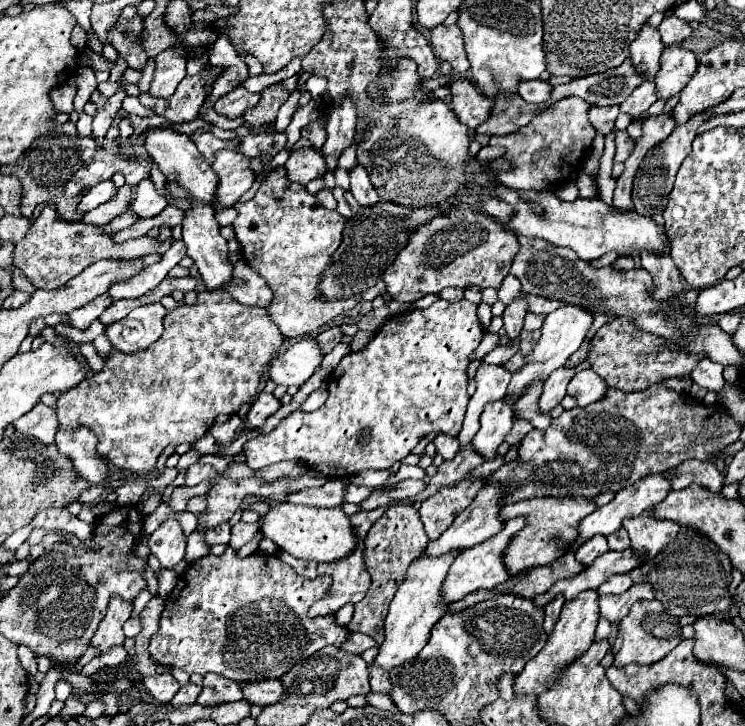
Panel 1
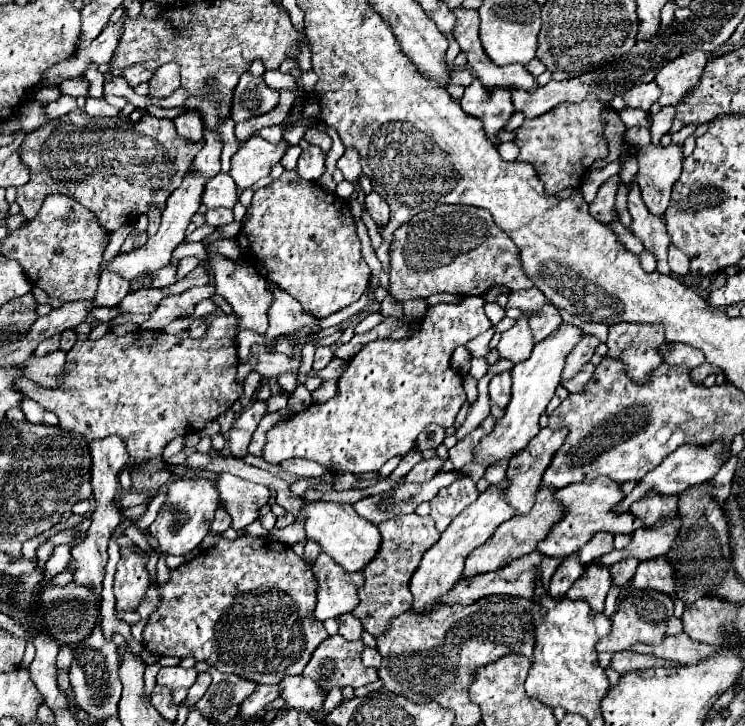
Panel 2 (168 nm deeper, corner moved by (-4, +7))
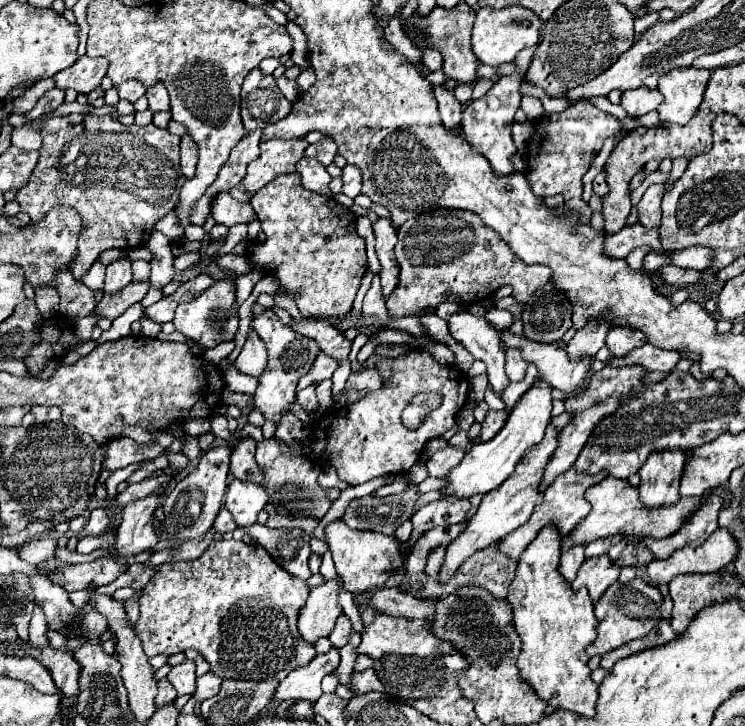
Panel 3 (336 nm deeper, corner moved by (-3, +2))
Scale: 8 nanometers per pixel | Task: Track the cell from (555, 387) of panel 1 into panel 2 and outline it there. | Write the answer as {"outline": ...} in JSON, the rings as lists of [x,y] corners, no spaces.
{"outline":[[[583,334],[581,340],[573,346],[573,350],[567,356],[565,368],[563,368],[563,378],[569,378],[571,374],[577,374],[593,356],[595,348],[601,344],[601,340],[597,336],[591,334]]]}

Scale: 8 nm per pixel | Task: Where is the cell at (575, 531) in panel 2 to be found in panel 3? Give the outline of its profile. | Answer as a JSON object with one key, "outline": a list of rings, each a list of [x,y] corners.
{"outline":[[[606,477],[600,483],[588,487],[586,501],[592,505],[590,513],[574,527],[574,531],[570,531],[570,535],[566,535],[562,539],[560,551],[568,551],[574,545],[586,545],[600,537],[612,537],[616,533],[624,535],[624,537],[634,537],[634,539],[646,539],[646,537],[664,539],[668,535],[676,533],[682,527],[682,523],[686,521],[686,517],[690,515],[690,511],[698,505],[698,497],[680,497],[680,501],[674,505],[646,509],[646,507],[642,507],[642,503],[638,499],[638,489],[634,489],[628,481],[614,479],[614,477]]]}

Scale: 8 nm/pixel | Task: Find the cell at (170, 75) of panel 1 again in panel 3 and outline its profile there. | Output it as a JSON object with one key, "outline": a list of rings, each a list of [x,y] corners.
{"outline":[[[156,83],[152,85],[148,91],[146,91],[146,97],[150,101],[150,109],[152,111],[170,111],[170,99],[168,99],[168,91],[162,83]]]}

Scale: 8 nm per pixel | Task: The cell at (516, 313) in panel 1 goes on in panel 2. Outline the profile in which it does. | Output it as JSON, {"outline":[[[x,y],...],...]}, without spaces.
{"outline":[[[521,316],[511,330],[501,334],[501,342],[499,342],[497,350],[499,350],[501,358],[505,358],[513,364],[519,364],[531,356],[533,346],[535,346],[535,342],[533,342],[531,328],[527,326],[527,316]]]}

